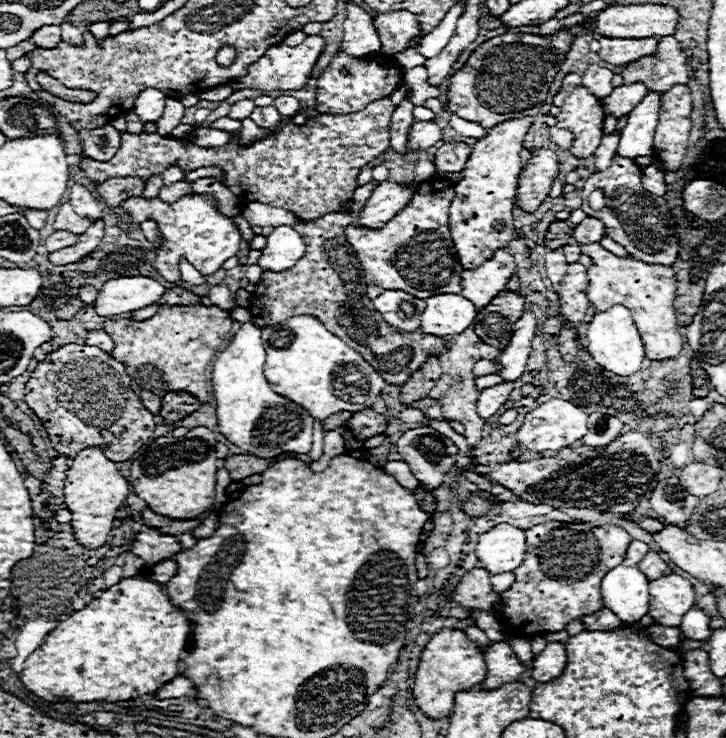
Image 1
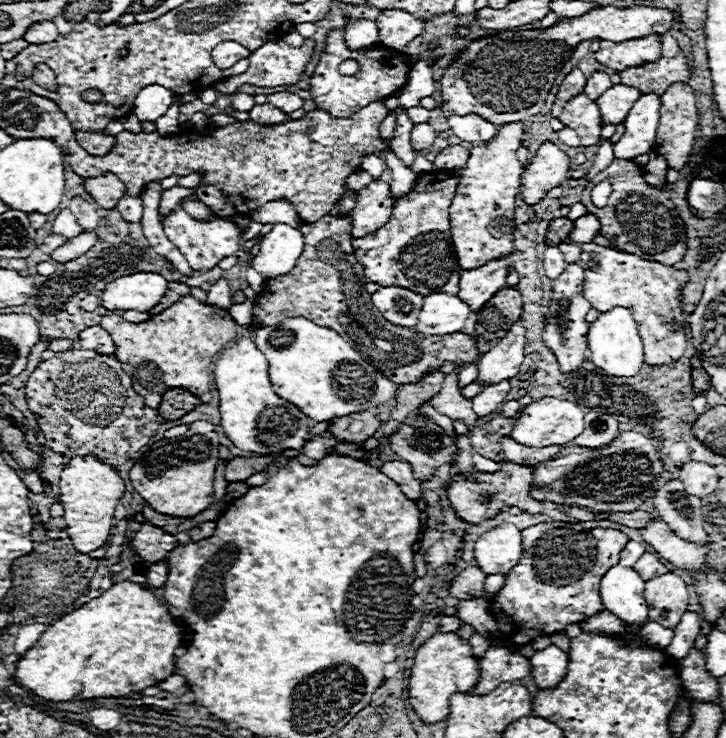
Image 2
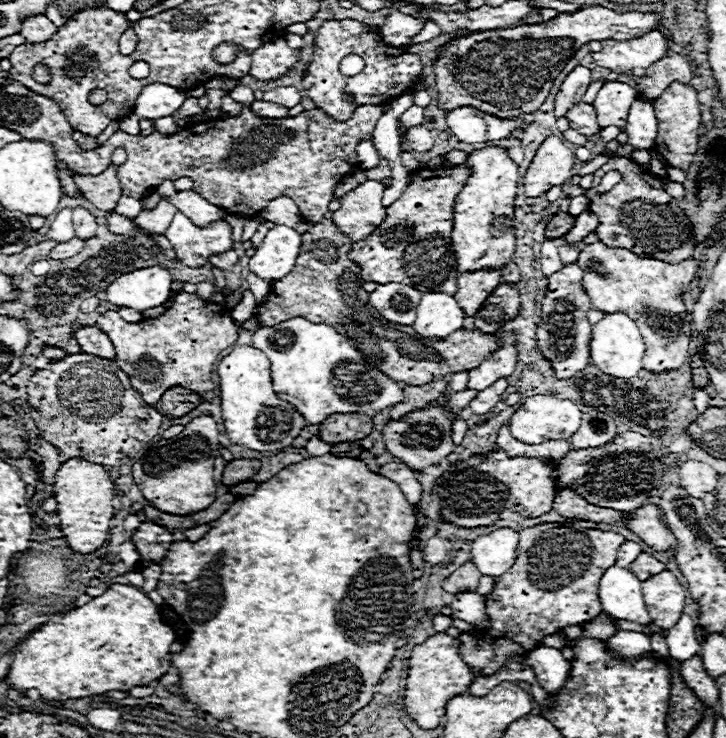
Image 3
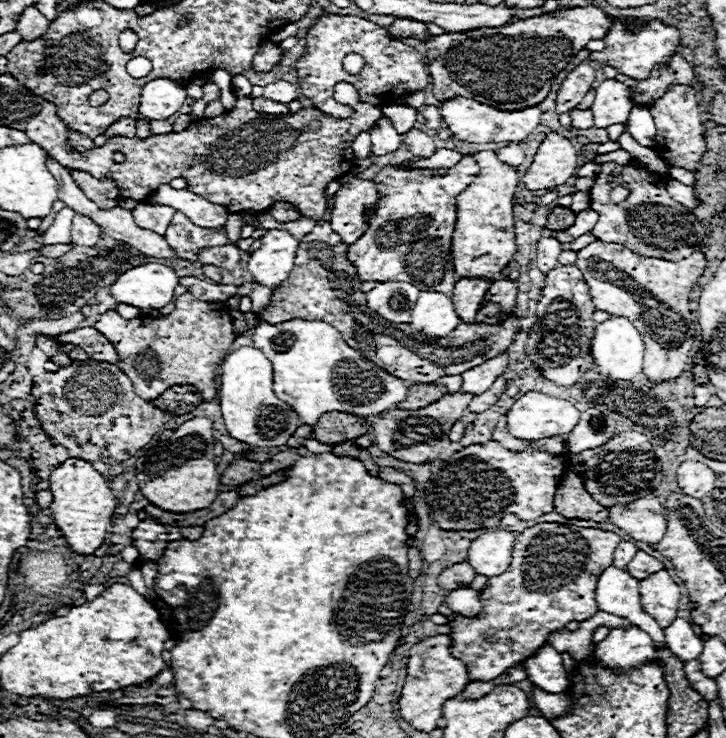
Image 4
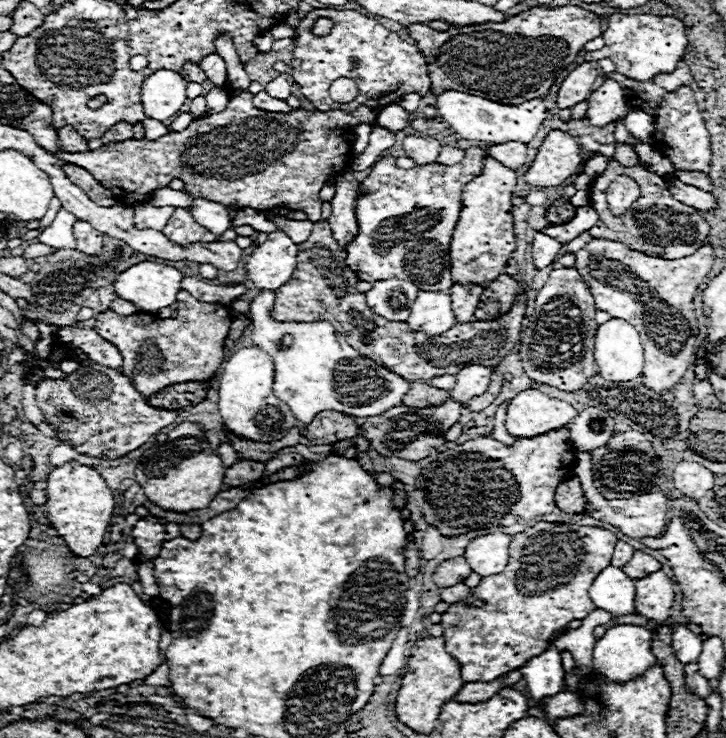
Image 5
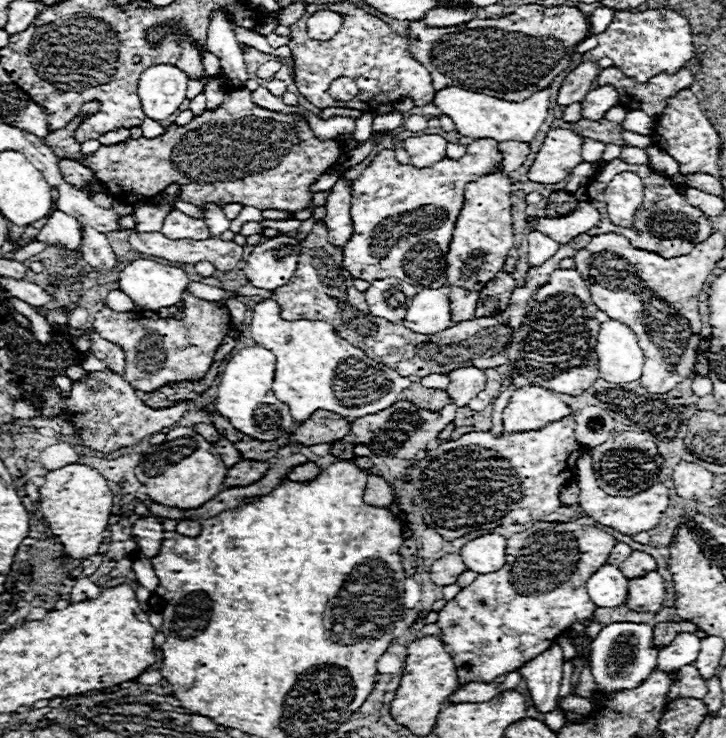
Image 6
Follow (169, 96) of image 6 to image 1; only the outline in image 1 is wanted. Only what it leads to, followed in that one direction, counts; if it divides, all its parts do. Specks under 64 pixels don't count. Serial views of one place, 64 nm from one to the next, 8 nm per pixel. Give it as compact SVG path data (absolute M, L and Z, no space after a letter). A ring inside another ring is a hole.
M146 88L134 102L132 112L140 116L142 122L156 122L164 111L165 100L168 98L164 92L156 88Z

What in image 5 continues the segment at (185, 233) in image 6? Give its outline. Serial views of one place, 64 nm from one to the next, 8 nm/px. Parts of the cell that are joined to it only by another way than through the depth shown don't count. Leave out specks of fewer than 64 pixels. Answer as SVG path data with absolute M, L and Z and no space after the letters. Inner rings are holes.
M176 208L172 218L168 220L166 228L162 230L168 238L172 238L172 242L180 242L180 244L188 244L188 242L214 242L218 240L216 234L212 234L208 228L200 226L186 210Z

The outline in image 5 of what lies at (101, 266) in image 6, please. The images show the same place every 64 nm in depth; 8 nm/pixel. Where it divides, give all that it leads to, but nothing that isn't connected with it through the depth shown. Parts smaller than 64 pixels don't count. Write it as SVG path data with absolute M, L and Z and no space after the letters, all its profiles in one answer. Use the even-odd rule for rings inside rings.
M78 220L74 226L74 234L76 234L76 242L78 242L78 250L84 254L92 254L98 256L102 252L104 246L104 234L98 232L92 224Z

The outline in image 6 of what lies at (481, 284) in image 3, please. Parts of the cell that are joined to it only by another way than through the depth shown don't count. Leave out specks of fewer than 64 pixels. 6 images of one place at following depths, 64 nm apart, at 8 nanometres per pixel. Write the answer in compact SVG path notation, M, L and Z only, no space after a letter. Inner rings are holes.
M452 288L450 294L448 294L448 300L450 300L452 322L462 322L462 320L474 318L474 310L476 310L476 304L478 304L478 292Z

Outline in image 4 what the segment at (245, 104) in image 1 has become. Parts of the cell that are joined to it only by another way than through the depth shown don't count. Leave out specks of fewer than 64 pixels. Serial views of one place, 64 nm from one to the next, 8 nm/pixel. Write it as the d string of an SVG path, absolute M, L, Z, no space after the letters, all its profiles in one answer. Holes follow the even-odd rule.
M242 74L232 76L232 94L234 96L244 96L244 94L250 94L250 92L252 92L252 84L248 82L246 76L242 76Z

